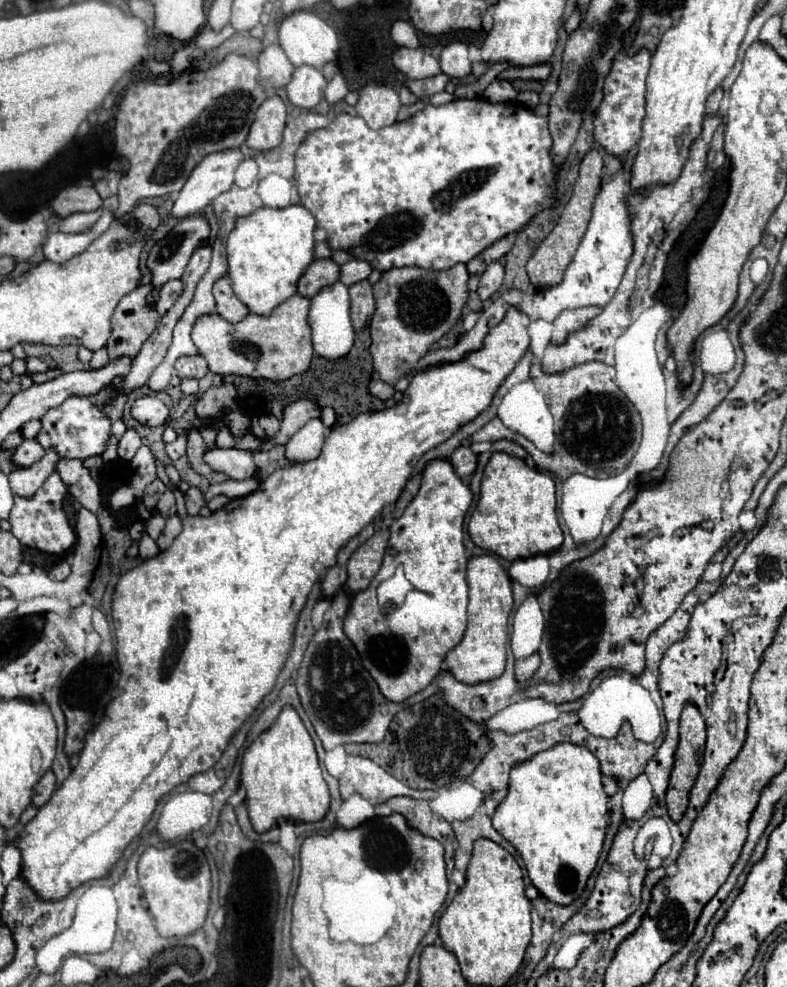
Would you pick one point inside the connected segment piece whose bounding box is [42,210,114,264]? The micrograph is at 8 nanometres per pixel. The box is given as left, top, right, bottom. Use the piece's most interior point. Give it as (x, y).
(59, 247)

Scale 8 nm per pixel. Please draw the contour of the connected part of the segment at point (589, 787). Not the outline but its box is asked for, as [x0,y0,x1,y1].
[492,744,608,906]

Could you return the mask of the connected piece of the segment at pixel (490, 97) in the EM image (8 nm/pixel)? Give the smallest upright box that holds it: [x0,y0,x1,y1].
[484,80,518,102]

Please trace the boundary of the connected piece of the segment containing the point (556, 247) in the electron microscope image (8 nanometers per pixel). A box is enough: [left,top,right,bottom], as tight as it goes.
[526,150,604,288]

